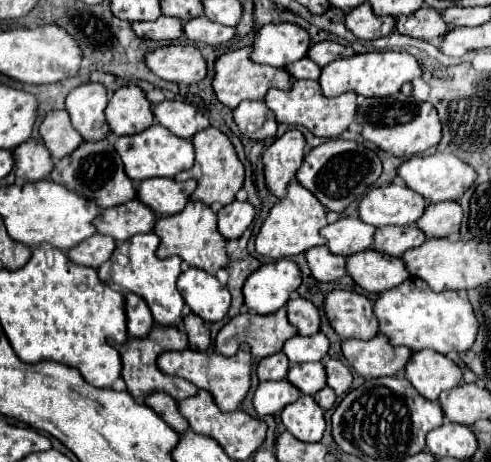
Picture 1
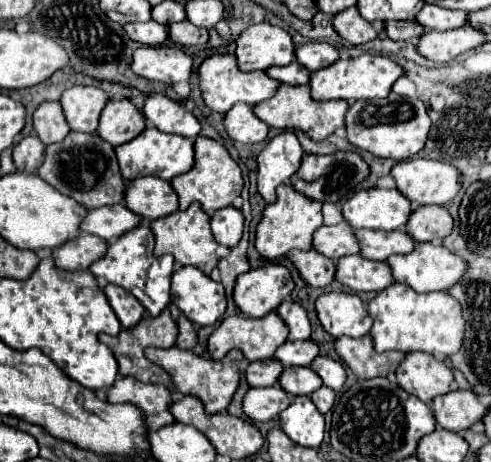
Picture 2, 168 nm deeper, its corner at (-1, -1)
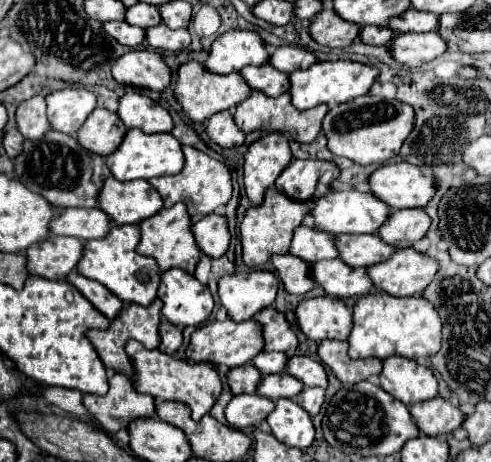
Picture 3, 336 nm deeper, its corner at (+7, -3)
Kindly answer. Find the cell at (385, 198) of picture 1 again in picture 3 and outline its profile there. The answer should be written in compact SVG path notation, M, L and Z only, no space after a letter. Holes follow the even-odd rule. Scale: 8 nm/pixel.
M330 191L326 197L316 199L316 207L312 209L312 215L316 219L316 227L330 233L330 235L340 235L340 233L376 233L386 219L390 217L388 205L384 201L372 197L370 191Z

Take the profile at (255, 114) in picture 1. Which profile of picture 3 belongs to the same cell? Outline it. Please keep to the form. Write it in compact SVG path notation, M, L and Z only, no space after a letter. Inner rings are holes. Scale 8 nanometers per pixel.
M220 111L220 113L212 115L206 125L206 133L214 143L218 143L220 147L226 147L226 149L238 147L246 139L246 133L236 125L230 111Z

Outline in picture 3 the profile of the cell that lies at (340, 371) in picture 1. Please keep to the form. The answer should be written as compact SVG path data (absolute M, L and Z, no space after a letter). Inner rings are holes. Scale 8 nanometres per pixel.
M292 355L288 359L286 371L296 379L300 379L306 387L322 387L322 389L328 387L328 375L324 367L306 355Z

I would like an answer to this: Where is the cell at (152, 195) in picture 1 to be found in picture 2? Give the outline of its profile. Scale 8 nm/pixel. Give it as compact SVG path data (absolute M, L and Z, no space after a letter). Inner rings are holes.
M138 177L126 185L124 205L142 219L160 219L178 209L178 195L168 181L156 177Z

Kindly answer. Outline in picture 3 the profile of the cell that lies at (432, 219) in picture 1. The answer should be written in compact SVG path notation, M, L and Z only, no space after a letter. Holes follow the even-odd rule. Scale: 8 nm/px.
M406 207L406 209L390 209L390 217L378 235L382 241L392 245L394 249L412 247L414 241L426 237L432 219L424 211L424 207Z

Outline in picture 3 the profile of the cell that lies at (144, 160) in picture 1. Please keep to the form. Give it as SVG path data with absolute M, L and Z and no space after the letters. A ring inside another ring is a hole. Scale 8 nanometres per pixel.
M130 129L120 143L120 147L106 157L106 165L112 171L112 175L120 181L132 181L132 179L152 179L160 175L176 175L184 167L184 153L180 141L170 133L158 133L158 135L146 135L144 131Z

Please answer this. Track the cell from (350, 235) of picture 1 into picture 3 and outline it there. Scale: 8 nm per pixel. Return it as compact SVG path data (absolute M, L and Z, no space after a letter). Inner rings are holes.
M300 225L294 231L290 253L294 253L296 257L304 259L310 265L314 265L320 259L340 257L338 249L334 245L334 237L330 233L324 233L320 229L312 229L312 227L304 227L304 225Z

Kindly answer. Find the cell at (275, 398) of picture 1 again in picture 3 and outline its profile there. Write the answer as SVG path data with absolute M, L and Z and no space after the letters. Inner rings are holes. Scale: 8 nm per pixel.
M258 393L234 395L226 407L226 421L236 429L254 427L254 425L262 423L272 409L274 409L274 401L270 401L268 397L262 397Z

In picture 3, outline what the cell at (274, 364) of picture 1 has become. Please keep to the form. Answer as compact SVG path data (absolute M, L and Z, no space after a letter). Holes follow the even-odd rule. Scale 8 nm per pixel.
M246 363L242 367L234 367L228 373L228 385L234 395L256 393L260 379L262 379L262 373L252 363Z

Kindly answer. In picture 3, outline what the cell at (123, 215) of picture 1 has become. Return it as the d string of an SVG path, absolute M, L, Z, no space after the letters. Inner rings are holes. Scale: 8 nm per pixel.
M100 207L68 208L60 213L58 219L52 221L50 229L56 235L70 235L88 241L106 237L112 229L112 221Z

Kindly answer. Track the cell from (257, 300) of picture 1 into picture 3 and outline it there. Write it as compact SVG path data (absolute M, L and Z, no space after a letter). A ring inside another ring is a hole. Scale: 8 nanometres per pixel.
M272 271L226 275L218 283L218 295L234 321L248 321L276 299L278 277Z

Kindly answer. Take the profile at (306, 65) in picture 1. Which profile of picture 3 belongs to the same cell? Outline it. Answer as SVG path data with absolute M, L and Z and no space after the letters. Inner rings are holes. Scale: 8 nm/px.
M260 65L260 67L248 67L242 69L240 75L248 81L248 85L252 89L264 91L270 97L278 97L282 93L286 93L290 89L290 81L288 81L288 73L280 73L276 67L272 65Z

